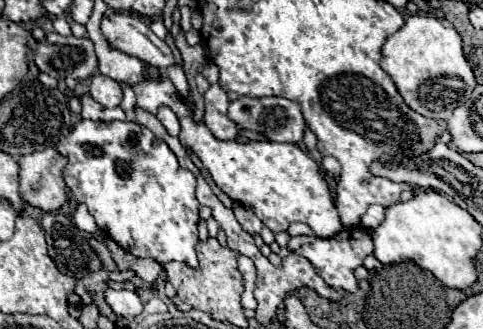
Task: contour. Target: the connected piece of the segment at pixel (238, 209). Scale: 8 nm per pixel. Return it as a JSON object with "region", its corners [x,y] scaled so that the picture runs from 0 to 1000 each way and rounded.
{"region":[[[482,620],[482,644],[491,675],[503,687],[507,705],[516,711],[536,711],[540,705],[540,669],[528,657],[528,644],[520,644],[520,632],[503,626],[503,620]]]}

